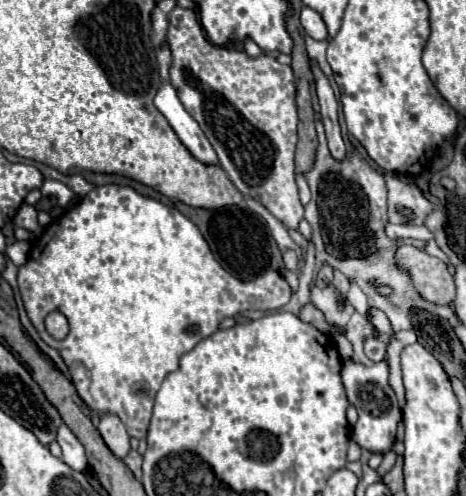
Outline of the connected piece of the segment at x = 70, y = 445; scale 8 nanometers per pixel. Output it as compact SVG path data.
M62 425L58 429L58 445L62 447L62 461L66 465L70 465L76 471L86 471L86 467L88 467L86 451L84 451L82 443L76 439L76 435L66 425Z

